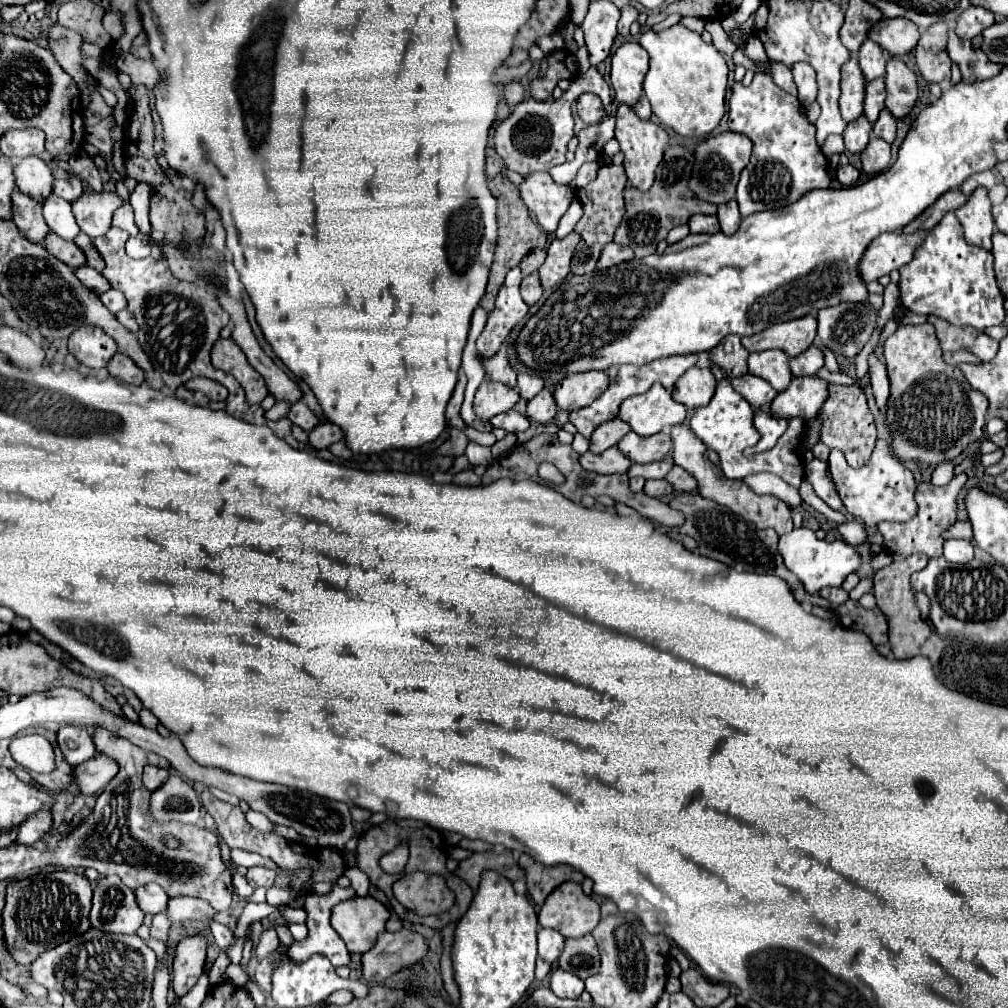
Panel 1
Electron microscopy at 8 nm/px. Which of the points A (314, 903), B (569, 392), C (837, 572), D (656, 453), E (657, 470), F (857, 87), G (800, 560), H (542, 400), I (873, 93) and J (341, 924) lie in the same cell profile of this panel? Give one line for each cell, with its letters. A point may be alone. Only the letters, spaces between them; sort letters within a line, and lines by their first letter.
A
B
C G
D
E
F
H
I
J

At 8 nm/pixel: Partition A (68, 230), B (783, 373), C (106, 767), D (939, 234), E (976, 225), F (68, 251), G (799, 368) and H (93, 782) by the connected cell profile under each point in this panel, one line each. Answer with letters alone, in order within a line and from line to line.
A
B
C H
D
E
F
G

